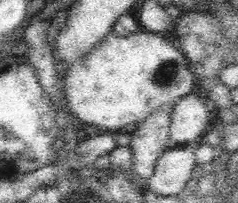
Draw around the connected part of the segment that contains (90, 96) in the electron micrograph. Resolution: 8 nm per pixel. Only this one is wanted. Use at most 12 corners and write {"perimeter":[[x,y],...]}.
{"perimeter":[[110,32],[60,68],[66,111],[115,133],[190,94],[158,33]]}

